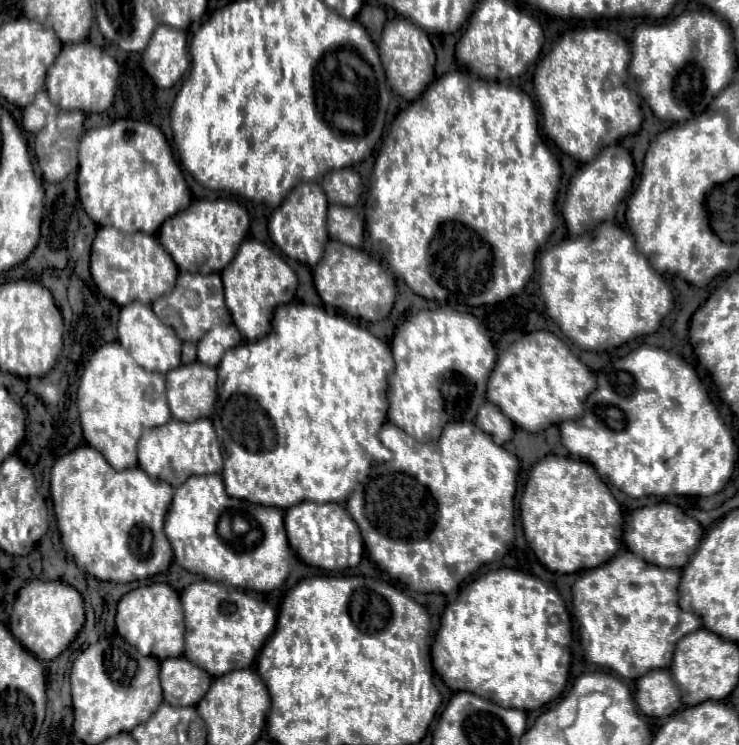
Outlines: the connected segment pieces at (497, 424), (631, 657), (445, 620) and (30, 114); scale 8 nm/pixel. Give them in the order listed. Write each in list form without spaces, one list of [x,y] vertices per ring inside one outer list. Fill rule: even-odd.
[[[486,401],[476,415],[476,425],[486,431],[488,435],[492,435],[496,445],[504,445],[512,439],[514,435],[514,425],[512,421],[508,421],[508,417],[504,417],[504,413],[500,413],[500,409],[496,409],[496,405],[492,405],[490,401]]]
[[[620,551],[622,555],[612,557],[602,567],[590,569],[578,577],[572,585],[572,603],[576,605],[576,621],[580,625],[580,643],[584,659],[602,665],[626,679],[638,679],[652,669],[666,669],[672,663],[676,641],[702,627],[694,613],[682,611],[678,605],[678,569],[664,569],[636,557],[632,551]]]
[[[508,567],[488,571],[474,579],[455,602],[446,606],[440,625],[432,643],[432,663],[452,691],[470,691],[500,707],[522,711],[540,709],[564,691],[572,659],[572,623],[558,591],[538,577]]]
[[[28,105],[24,109],[24,129],[30,133],[36,133],[44,127],[46,123],[46,111],[40,105]]]

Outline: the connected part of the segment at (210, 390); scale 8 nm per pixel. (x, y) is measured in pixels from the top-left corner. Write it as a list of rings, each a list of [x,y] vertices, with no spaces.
[[[194,361],[166,373],[168,405],[174,419],[210,417],[216,401],[216,369]]]

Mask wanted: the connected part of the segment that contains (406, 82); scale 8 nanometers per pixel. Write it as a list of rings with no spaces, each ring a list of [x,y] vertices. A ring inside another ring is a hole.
[[[398,17],[384,27],[378,49],[380,49],[380,59],[386,71],[386,81],[394,89],[394,93],[398,93],[406,101],[418,99],[424,87],[434,79],[436,55],[434,55],[428,35],[410,19]]]

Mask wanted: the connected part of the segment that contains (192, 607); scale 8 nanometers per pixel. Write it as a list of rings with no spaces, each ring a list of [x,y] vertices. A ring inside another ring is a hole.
[[[196,581],[182,591],[180,601],[186,623],[184,657],[194,665],[200,665],[200,669],[208,671],[212,677],[220,677],[232,669],[252,667],[258,651],[276,625],[276,611],[268,603],[218,583]]]

